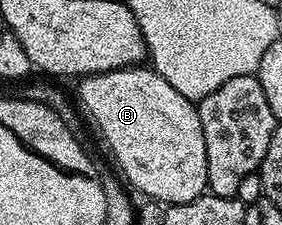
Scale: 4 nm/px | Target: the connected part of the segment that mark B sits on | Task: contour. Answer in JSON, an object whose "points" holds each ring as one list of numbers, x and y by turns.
{"points":[[143,64,123,66,120,70,110,70,104,74,89,74,80,82,83,83,79,86,78,105,87,109,88,116,103,133,116,164,123,169,122,177,132,191,140,190,144,199,167,206,189,204,205,193,208,189,205,133,196,103,181,96,181,92,177,92,169,80]]}

